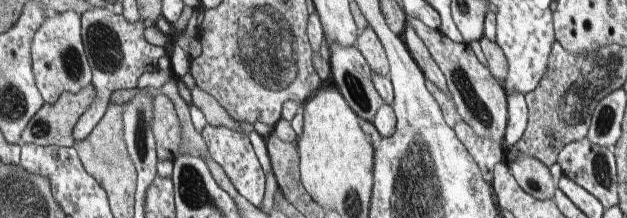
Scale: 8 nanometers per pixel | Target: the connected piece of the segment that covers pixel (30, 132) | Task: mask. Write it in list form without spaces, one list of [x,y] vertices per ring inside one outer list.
[[[90,85],[76,94],[64,92],[54,104],[45,102],[24,128],[19,144],[72,147],[75,143],[76,124],[88,110],[92,100],[96,100],[96,89]]]

